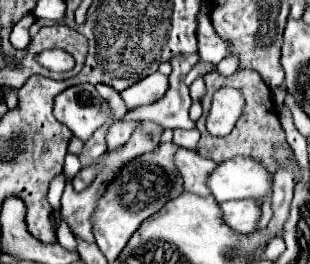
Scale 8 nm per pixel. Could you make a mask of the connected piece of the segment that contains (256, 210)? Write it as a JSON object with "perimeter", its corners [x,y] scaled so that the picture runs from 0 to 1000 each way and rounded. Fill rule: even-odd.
{"perimeter":[[[813,754],[729,761],[710,777],[710,792],[716,792],[716,837],[768,890],[819,875],[826,837],[839,830],[839,777],[826,777]]]}

